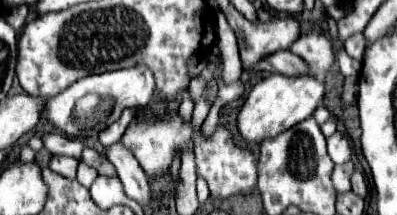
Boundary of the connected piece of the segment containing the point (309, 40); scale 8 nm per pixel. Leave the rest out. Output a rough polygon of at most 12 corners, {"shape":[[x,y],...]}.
{"shape":[[308,32],[290,46],[320,74],[334,64],[332,42]]}

